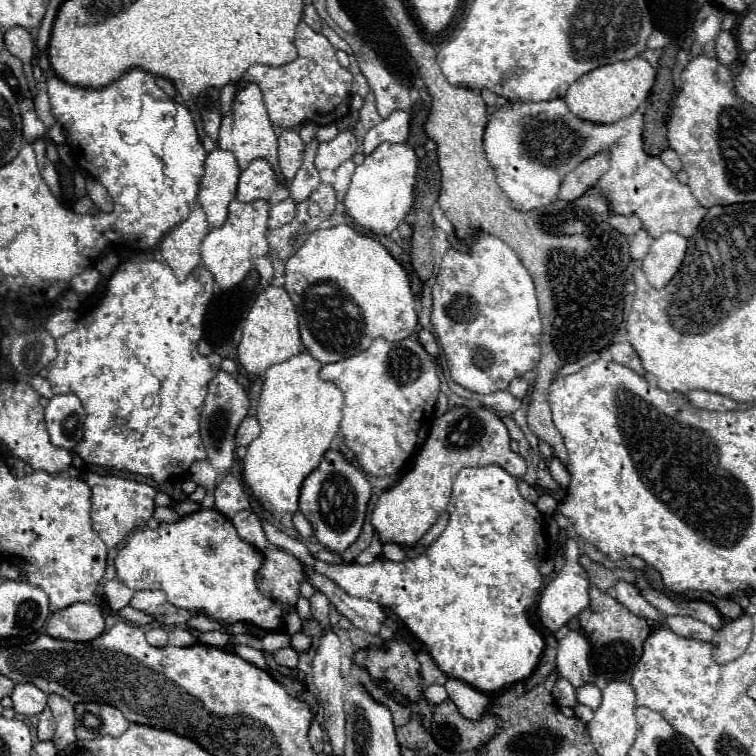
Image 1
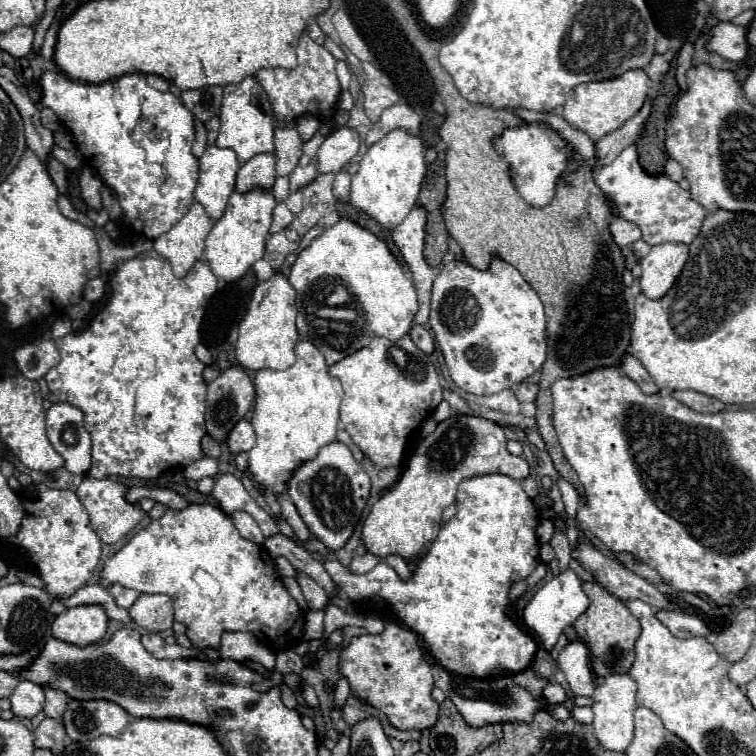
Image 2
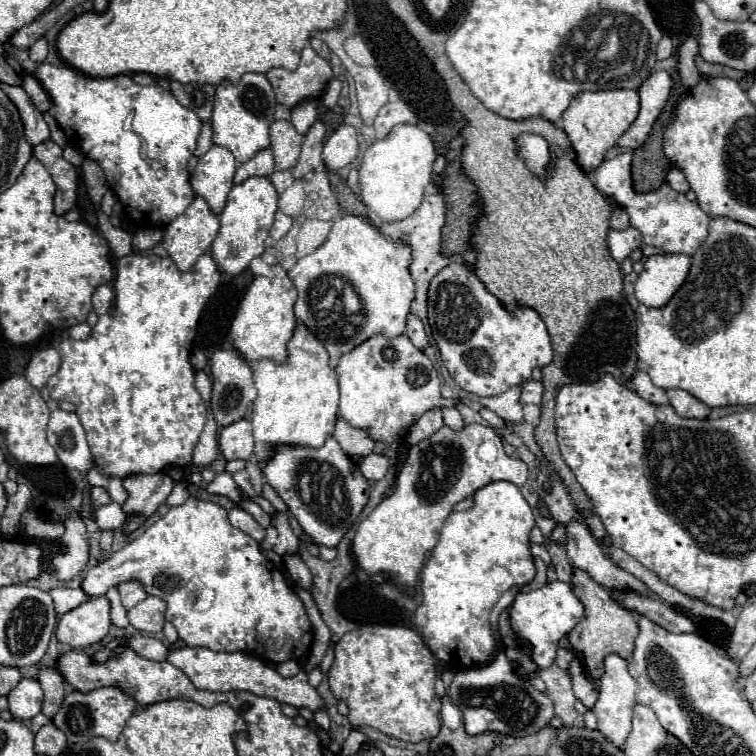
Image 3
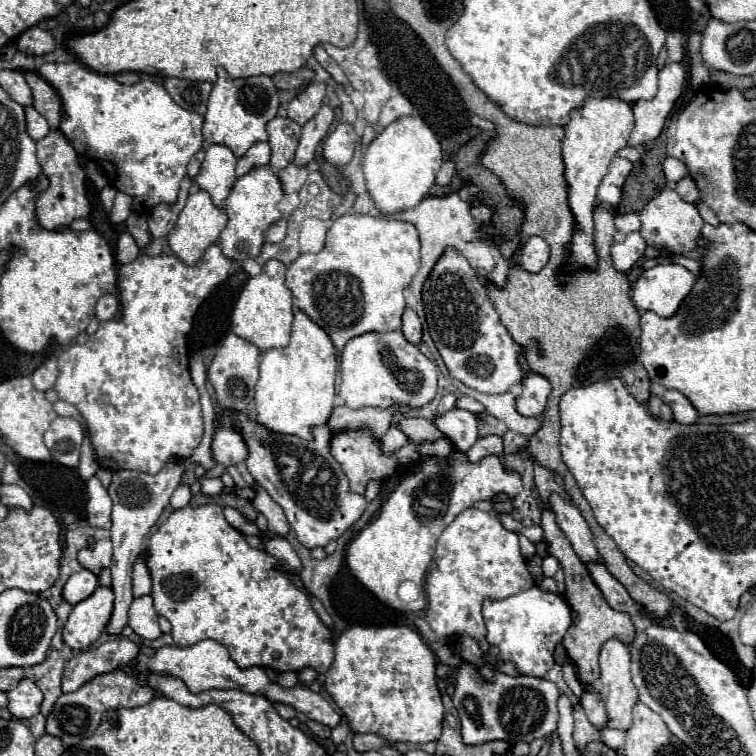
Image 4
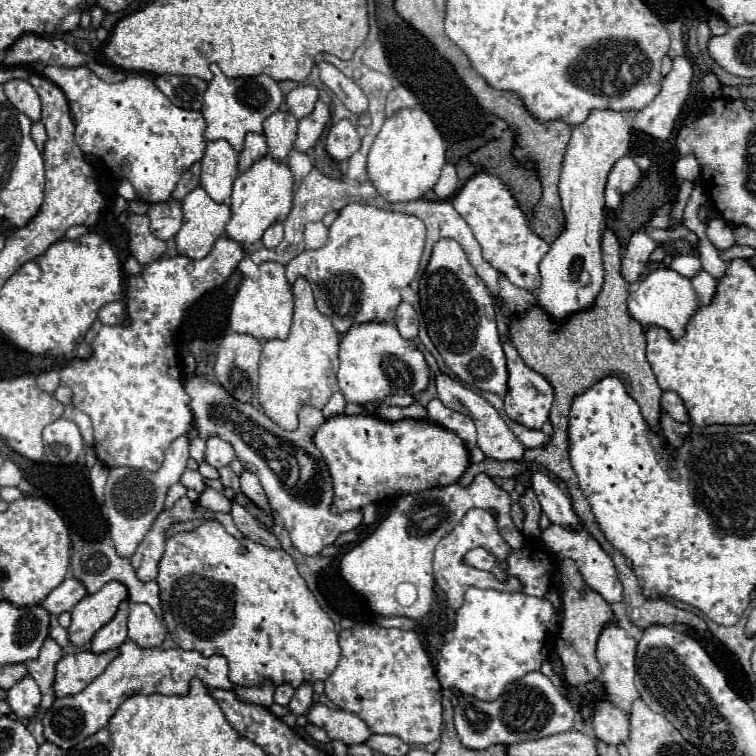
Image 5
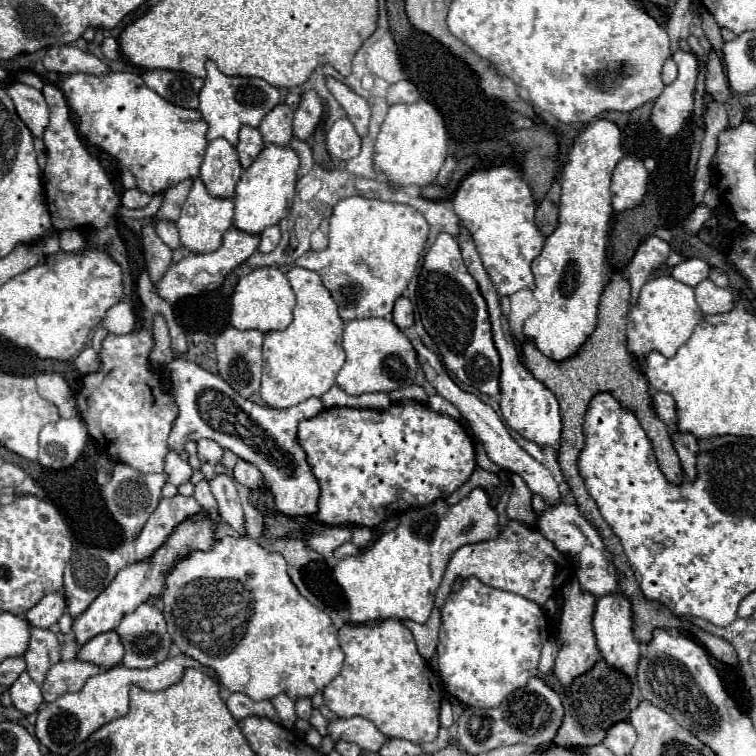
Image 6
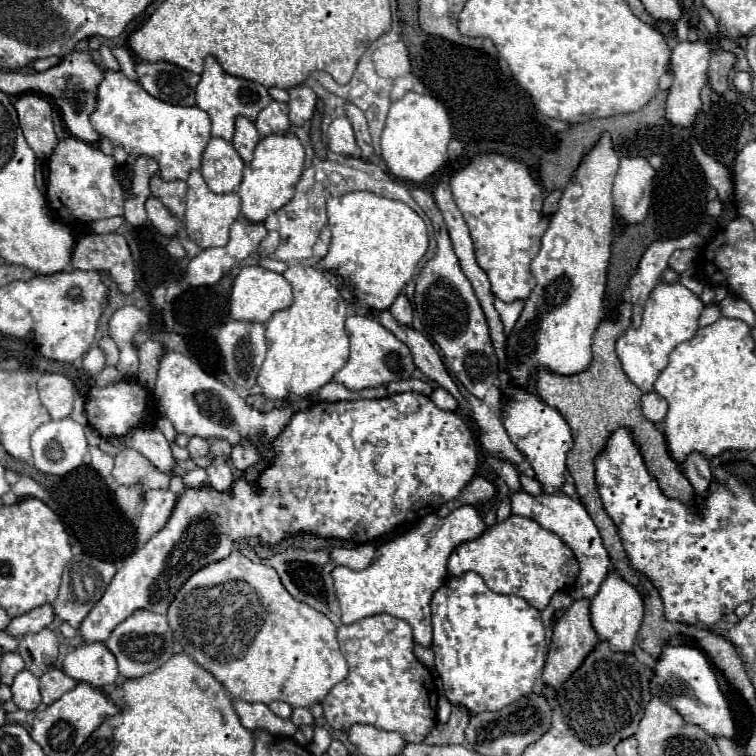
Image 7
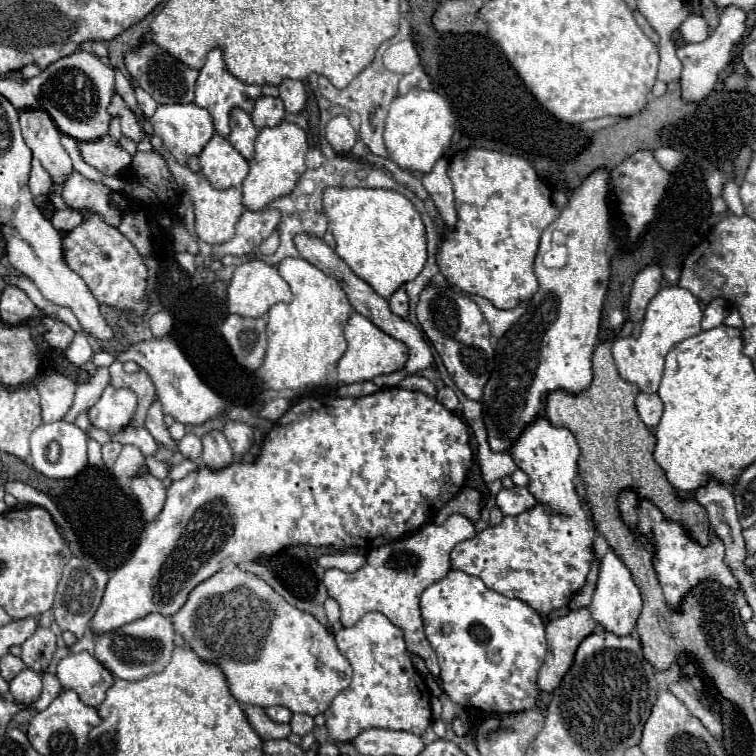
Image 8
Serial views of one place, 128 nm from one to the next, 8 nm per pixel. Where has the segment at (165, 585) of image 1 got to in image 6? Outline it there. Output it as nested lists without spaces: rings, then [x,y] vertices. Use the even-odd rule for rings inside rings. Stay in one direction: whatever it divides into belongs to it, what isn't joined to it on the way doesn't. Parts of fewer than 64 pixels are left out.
[[[224,536],[222,540],[216,540],[214,546],[210,550],[194,550],[190,552],[186,558],[180,558],[174,568],[166,574],[164,578],[164,594],[162,594],[162,602],[164,602],[164,618],[166,618],[166,624],[168,624],[168,632],[174,640],[174,644],[188,656],[192,656],[194,660],[198,660],[200,664],[204,666],[210,666],[216,670],[218,674],[218,680],[220,684],[224,684],[230,692],[244,692],[248,694],[250,698],[254,700],[270,700],[274,698],[276,694],[280,692],[286,692],[292,700],[298,700],[302,696],[306,698],[312,698],[314,692],[318,690],[324,690],[340,672],[342,668],[342,662],[344,662],[344,652],[340,650],[340,644],[338,644],[338,630],[336,626],[332,624],[330,616],[322,610],[318,610],[312,602],[308,602],[300,592],[298,588],[292,584],[290,576],[288,576],[288,564],[284,560],[282,554],[278,552],[270,552],[270,550],[264,550],[256,540],[252,540],[250,536],[240,536],[240,538],[234,538],[234,536]],[[52,592],[52,594],[46,594],[32,610],[28,610],[26,618],[30,620],[32,626],[50,628],[54,622],[60,620],[64,612],[66,612],[64,592]]]

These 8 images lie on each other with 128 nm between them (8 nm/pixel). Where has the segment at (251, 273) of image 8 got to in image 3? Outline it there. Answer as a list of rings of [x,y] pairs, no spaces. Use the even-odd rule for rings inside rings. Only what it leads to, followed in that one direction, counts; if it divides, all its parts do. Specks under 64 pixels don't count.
[[[280,264],[272,266],[272,270],[274,270],[274,276],[272,276],[272,278],[256,276],[256,274],[252,272],[254,276],[252,284],[250,284],[246,296],[242,298],[240,308],[238,308],[238,314],[236,314],[236,318],[234,318],[234,322],[232,322],[230,326],[229,335],[233,340],[233,346],[242,354],[242,358],[244,358],[246,362],[256,362],[256,360],[264,360],[264,358],[274,360],[274,362],[286,362],[286,360],[288,360],[286,344],[288,344],[288,340],[292,338],[292,332],[294,332],[294,328],[296,328],[297,319],[296,316],[294,316],[294,302],[296,302],[297,299],[297,291],[296,288],[294,288],[294,284],[292,284],[292,280],[288,278],[286,270],[284,270]]]

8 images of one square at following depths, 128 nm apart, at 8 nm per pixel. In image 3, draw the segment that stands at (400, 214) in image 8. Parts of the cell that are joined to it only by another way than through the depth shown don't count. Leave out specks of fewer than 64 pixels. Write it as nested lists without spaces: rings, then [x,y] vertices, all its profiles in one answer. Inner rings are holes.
[[[312,177],[300,179],[304,180],[304,184],[302,184],[304,206],[302,206],[300,216],[292,218],[294,222],[292,222],[290,230],[280,240],[274,240],[269,232],[264,252],[274,242],[282,242],[282,240],[286,240],[288,250],[294,248],[294,252],[290,256],[284,256],[284,260],[280,262],[298,290],[298,300],[296,300],[294,312],[296,312],[296,318],[324,344],[324,348],[330,354],[330,366],[334,368],[338,364],[340,356],[348,354],[358,344],[362,344],[364,340],[368,340],[376,334],[382,334],[386,338],[396,338],[396,336],[404,334],[406,316],[410,314],[410,304],[414,300],[414,282],[412,282],[412,276],[408,270],[408,264],[410,264],[408,248],[400,242],[386,240],[384,234],[380,234],[376,227],[366,224],[362,218],[346,214],[340,208],[336,198],[333,197],[333,189],[330,194],[332,194],[332,202],[338,206],[338,210],[332,212],[332,218],[308,218],[306,180],[310,180],[310,178]],[[332,284],[336,284],[338,302],[344,304],[346,312],[336,312],[340,316],[334,320],[312,320],[312,312],[320,310],[320,302],[328,294],[328,288],[332,288]],[[346,290],[354,292],[352,300],[346,300],[346,294],[344,294]],[[344,316],[362,316],[362,320],[344,320]]]

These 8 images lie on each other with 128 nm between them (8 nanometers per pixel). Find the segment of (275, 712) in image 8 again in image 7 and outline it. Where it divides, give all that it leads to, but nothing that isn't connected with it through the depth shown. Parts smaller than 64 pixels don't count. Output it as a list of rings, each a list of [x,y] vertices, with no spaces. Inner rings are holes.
[[[282,700],[272,702],[268,708],[270,708],[276,716],[280,716],[280,718],[290,718],[290,716],[292,716],[292,706],[286,704],[286,702],[282,702]]]

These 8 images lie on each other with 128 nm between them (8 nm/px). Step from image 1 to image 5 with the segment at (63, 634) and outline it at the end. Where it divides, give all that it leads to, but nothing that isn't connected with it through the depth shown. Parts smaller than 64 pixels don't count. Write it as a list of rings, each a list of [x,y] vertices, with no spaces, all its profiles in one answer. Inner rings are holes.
[[[118,580],[104,584],[98,592],[82,598],[72,610],[72,622],[68,628],[70,642],[74,646],[84,646],[90,642],[94,634],[112,620],[124,598],[128,598],[128,588]]]

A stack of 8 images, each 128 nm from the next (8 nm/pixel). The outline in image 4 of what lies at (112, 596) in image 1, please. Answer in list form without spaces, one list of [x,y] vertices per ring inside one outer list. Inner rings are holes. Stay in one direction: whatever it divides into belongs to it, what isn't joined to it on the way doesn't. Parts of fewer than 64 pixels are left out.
[[[144,554],[136,560],[134,564],[134,572],[132,572],[132,596],[134,598],[140,598],[140,596],[146,596],[150,594],[150,588],[152,588],[152,582],[150,582],[150,572],[144,564]]]

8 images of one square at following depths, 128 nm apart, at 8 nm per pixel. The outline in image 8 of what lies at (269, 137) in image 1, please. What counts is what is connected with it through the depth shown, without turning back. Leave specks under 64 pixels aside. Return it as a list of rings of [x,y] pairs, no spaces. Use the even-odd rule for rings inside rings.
[[[214,48],[214,50],[208,52],[206,64],[200,70],[200,76],[196,80],[196,100],[194,100],[194,104],[200,106],[200,108],[206,108],[212,114],[216,134],[220,134],[220,136],[226,138],[230,134],[230,126],[228,126],[230,110],[232,108],[242,108],[244,112],[250,114],[252,108],[254,108],[254,104],[256,104],[256,100],[260,96],[262,96],[262,86],[258,86],[258,84],[244,84],[244,82],[240,82],[238,78],[234,78],[226,70],[226,64],[222,60],[222,52],[218,48]]]

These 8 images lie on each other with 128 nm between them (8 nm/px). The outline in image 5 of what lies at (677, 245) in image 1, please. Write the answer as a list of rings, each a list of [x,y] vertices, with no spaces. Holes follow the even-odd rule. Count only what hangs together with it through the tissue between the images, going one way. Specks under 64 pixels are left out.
[[[658,268],[648,276],[644,276],[640,282],[636,282],[636,286],[628,296],[628,312],[634,320],[638,320],[642,326],[660,324],[662,328],[668,328],[672,332],[672,338],[684,334],[684,324],[688,324],[696,308],[698,308],[698,296],[692,288],[690,278],[670,268]]]

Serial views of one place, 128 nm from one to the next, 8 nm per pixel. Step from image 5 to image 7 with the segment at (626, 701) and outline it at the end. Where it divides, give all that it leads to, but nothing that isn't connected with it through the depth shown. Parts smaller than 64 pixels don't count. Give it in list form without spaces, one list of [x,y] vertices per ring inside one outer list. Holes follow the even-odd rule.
[[[618,572],[608,574],[608,578],[602,582],[596,598],[590,604],[592,626],[598,634],[598,640],[608,642],[612,652],[632,652],[634,650],[634,638],[642,622],[642,612],[644,612],[642,596]]]

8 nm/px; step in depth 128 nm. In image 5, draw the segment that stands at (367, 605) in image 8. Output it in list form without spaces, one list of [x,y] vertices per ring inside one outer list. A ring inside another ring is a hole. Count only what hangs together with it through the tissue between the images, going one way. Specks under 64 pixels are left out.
[[[478,474],[470,486],[460,486],[458,482],[448,484],[448,486],[434,486],[416,494],[404,494],[396,500],[394,508],[388,512],[388,516],[384,516],[378,526],[374,528],[374,532],[370,532],[364,540],[360,540],[352,550],[348,550],[342,560],[340,560],[340,572],[344,576],[344,580],[362,596],[366,596],[370,608],[380,614],[380,616],[408,616],[408,618],[424,618],[434,604],[434,576],[432,576],[432,554],[436,544],[462,520],[462,516],[470,510],[470,508],[484,508],[484,510],[496,510],[498,512],[498,528],[500,534],[504,536],[504,540],[512,546],[512,548],[522,548],[524,546],[524,536],[522,532],[514,526],[512,518],[510,518],[510,494],[496,486],[496,482],[488,476],[488,474]],[[400,582],[412,582],[418,588],[418,600],[404,608],[398,604],[394,592],[396,586]]]

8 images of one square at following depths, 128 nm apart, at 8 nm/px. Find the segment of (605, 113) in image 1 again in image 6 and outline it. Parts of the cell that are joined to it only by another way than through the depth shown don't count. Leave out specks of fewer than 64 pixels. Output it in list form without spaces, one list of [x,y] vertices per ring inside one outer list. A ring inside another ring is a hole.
[[[604,118],[592,120],[574,138],[562,168],[558,228],[546,238],[542,254],[532,262],[536,276],[534,296],[540,308],[526,320],[524,336],[532,338],[552,360],[574,356],[596,328],[600,294],[608,282],[606,236],[612,216],[610,180],[616,164],[624,156],[620,138],[622,132],[618,124]]]

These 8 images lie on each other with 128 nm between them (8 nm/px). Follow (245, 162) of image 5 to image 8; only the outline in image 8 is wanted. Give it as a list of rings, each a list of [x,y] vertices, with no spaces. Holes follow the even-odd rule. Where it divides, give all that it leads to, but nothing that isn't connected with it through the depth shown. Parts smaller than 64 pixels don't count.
[[[234,108],[232,114],[230,114],[230,136],[228,136],[228,142],[246,158],[250,160],[254,156],[254,142],[256,142],[256,136],[258,136],[258,130],[256,126],[252,124],[252,118],[250,114],[246,114],[244,110],[240,108]]]

